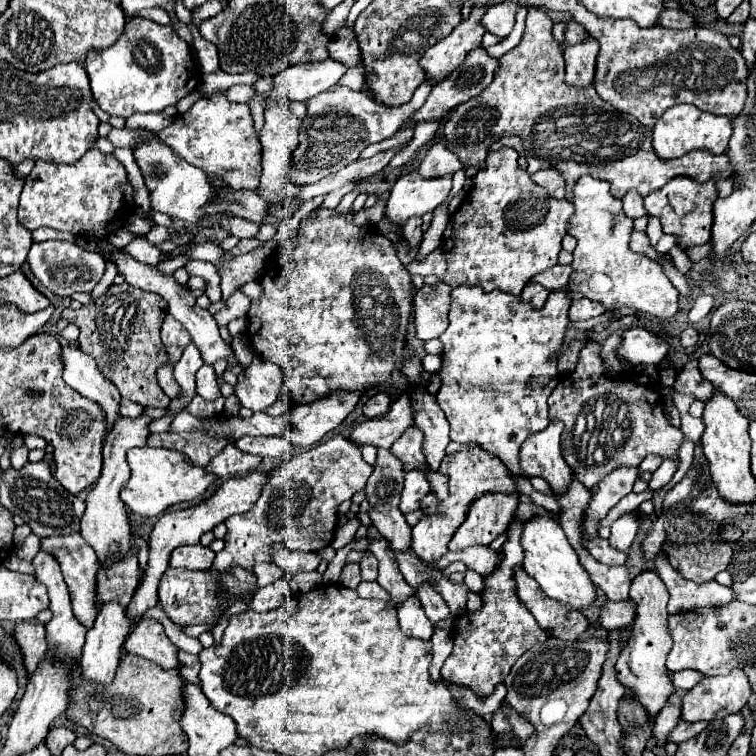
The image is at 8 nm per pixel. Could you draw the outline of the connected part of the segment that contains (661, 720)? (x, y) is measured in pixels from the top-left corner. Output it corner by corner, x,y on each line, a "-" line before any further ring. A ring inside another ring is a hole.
669,703
669,705
665,705
665,707
661,709
661,713
657,713
655,725
653,725
653,737
655,737
657,741
663,741
663,743
669,741
669,737
667,737
669,731
673,731
673,729
677,727
679,719
681,719
681,713
679,713
679,711
681,711
679,705

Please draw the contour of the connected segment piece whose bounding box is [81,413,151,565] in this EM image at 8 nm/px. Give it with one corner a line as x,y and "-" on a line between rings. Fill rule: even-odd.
143,413
139,419
127,419
121,417
117,421
117,425
113,427
113,431
107,435
107,439
103,441
103,471
101,477
97,479
97,483
93,485
91,493
87,495
87,509
85,515
81,519
81,535
83,539
95,549
99,563
107,565
107,555
109,555
109,547
115,543
117,545
117,553
113,557
113,561
123,561
131,549
131,527
129,527
129,517
127,517
127,509
125,503
119,499
121,489
125,489
125,481
129,481
129,465
125,461
127,449
131,447
143,447
147,443
149,437
149,417

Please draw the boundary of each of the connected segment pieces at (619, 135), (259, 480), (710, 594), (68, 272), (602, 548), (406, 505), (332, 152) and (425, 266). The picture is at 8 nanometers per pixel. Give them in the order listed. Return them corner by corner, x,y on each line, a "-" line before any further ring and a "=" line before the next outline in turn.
529,9
523,39
515,49
511,49
499,59
499,69
495,71
493,83
485,91
481,91
481,95
457,105
451,111
443,131
445,145
453,149
453,153
457,153
457,157
465,167
477,167
481,171
485,165
485,155
489,145
505,135
517,135
521,137
527,153
527,163
529,163
527,173
553,167
565,177
567,193
573,193
573,181
577,181
577,177
581,175
593,175
597,179
607,181
611,185
613,197
617,199
623,199
625,193
629,191
637,191
641,197
645,197
651,191
657,191
659,187
663,187
675,175
693,177
693,181
697,183
705,183
709,179
721,179
721,175
731,177
733,169
725,153
711,155
707,151
695,151
695,153
687,153
681,159
661,161
651,147
651,129
647,129
633,117
627,119
627,113
621,113
613,109
613,105
609,105
607,101
601,101
601,97
593,87
585,87
585,89
569,87
561,79
565,75
565,61
563,61
563,53
559,51
559,43
553,41
551,29
553,29
553,21
543,9
=
267,471
263,473
249,473
245,477
239,479
229,479
225,481
207,501
203,501
197,507
189,507
183,511
171,511
165,513
153,527
151,537
149,537
149,561
147,567
143,569
143,579
139,581
135,595
131,599
131,605
127,605
127,617
131,619
131,629
135,629
137,621
141,621
145,617
145,613
153,607
159,605
159,597
157,597
157,585
161,581
161,577
165,575
165,571
169,569
169,557
173,553
173,549
181,547
181,545
191,545
191,543
199,543
201,535
207,531
213,531
215,525
223,523
227,517
235,515
235,513
245,513
259,497
259,489
263,487
263,483
267,481
=
659,557
659,565
655,565
655,571
669,591
669,605
667,611
673,613
687,613
701,607
721,607
737,599
733,593
733,587
719,585
715,581
709,581
705,585
697,585
693,581
683,579
671,565
=
45,241
45,243
33,243
31,251
27,255
27,263
33,271
33,275
55,295
61,297
69,297
71,293
83,291
83,293
91,293
95,289
95,285
101,281
103,273
105,273
105,265
107,261
95,253
95,251
87,251
75,243
65,243
65,241
=
595,537
591,541
587,541
587,549
589,553
599,561
599,563
605,563
605,565
623,565
627,555
621,553
621,551
615,551
607,539
601,539
601,537
=
409,471
405,473
405,487
401,493
401,511
413,513
417,511
421,505
421,499
429,493
429,483
425,479
425,475
421,471
=
431,81
423,83
417,89
417,93
413,95
413,99
401,107
381,105
381,103
373,101
371,97
367,97
363,91
353,91
349,87
339,87
339,85
313,97
307,103
309,113
307,113
307,119
299,133
299,145
297,145
295,157
293,157
295,167
291,167
289,179
297,185
315,183
315,181
327,177
329,173
335,173
335,171
347,167
351,161
355,161
359,157
359,153
365,147
391,137
399,129
399,125
425,103
431,89
433,89
=
443,241
425,260
421,262
412,261
406,267
407,271
412,276
422,275
425,277
428,275
435,275
442,280
447,271
447,262
443,251
441,251
441,245
443,245

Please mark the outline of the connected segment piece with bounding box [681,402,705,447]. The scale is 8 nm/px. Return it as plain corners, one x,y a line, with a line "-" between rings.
687,402
687,409
681,413
681,431
685,435
687,441
691,441
693,445
701,447
701,433
705,431
705,425
701,419
695,419
689,415
688,410
693,402

